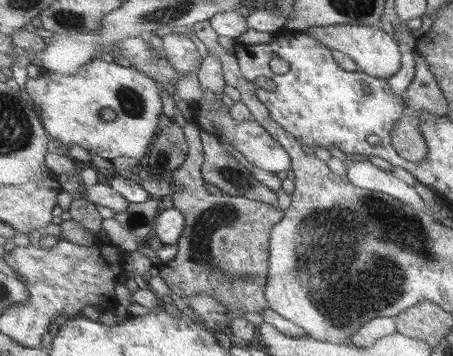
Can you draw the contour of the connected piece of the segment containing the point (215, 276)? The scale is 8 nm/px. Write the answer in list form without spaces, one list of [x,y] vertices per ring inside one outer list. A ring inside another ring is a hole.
[[[187,122],[183,127],[185,140],[189,142],[187,160],[174,170],[168,177],[173,189],[180,186],[179,193],[172,193],[174,206],[186,214],[186,229],[178,245],[175,260],[162,263],[159,267],[159,276],[166,282],[168,288],[182,298],[197,297],[201,293],[215,295],[223,305],[235,313],[261,312],[268,306],[266,288],[271,268],[271,234],[272,230],[281,221],[285,213],[275,205],[265,204],[263,201],[249,197],[232,196],[223,193],[215,196],[212,189],[207,190],[207,182],[203,181],[200,172],[203,162],[203,138],[199,137],[198,125]]]

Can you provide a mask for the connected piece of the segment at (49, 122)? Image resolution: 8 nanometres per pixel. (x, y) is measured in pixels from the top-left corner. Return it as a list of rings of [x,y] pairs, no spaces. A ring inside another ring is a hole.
[[[97,59],[85,62],[83,68],[75,74],[47,70],[43,71],[36,79],[27,78],[24,91],[31,96],[36,106],[39,106],[44,127],[52,138],[63,147],[77,144],[90,154],[97,154],[109,161],[113,158],[128,156],[140,160],[143,164],[154,139],[158,136],[159,118],[163,112],[163,100],[159,96],[160,87],[154,78],[137,68]],[[103,108],[111,108],[116,113],[116,118],[108,122],[101,120]]]

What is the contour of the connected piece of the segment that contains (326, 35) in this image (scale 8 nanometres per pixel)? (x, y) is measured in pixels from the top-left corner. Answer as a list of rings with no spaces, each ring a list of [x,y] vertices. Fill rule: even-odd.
[[[332,25],[307,29],[305,33],[309,34],[311,38],[317,38],[319,42],[323,42],[332,50],[348,54],[360,65],[359,70],[370,74],[371,77],[386,80],[401,70],[399,44],[393,37],[391,38],[391,34],[387,34],[382,29],[373,29],[369,26]]]

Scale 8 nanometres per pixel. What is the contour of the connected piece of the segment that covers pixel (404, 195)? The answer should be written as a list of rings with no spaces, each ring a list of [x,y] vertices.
[[[365,160],[363,162],[349,162],[345,175],[359,188],[384,192],[393,196],[393,198],[397,198],[397,200],[406,202],[411,208],[427,212],[427,204],[417,194],[417,190],[413,186],[409,186],[407,182],[403,182],[402,179],[394,176],[391,170],[381,170],[379,166]]]

